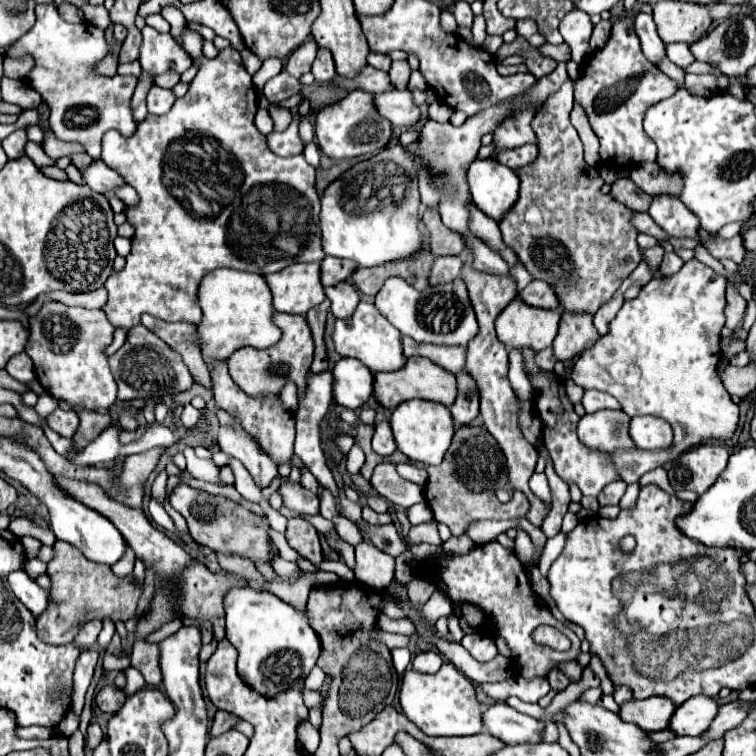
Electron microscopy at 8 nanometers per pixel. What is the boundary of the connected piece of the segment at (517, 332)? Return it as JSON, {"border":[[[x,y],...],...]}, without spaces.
{"border":[[[513,299],[497,317],[497,339],[511,349],[533,349],[535,353],[551,347],[561,315],[555,311],[539,311]]]}

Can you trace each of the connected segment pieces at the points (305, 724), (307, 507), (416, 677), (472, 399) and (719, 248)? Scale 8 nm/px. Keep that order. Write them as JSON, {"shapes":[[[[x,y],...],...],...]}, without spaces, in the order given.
{"shapes":[[[[301,721],[297,733],[299,733],[299,743],[301,743],[303,755],[313,755],[319,745],[319,729],[315,729],[309,721]]],[[[283,483],[279,493],[287,509],[301,515],[319,515],[319,499],[311,491],[303,489],[299,483]]],[[[443,663],[443,667],[433,673],[415,673],[411,669],[405,671],[399,703],[405,715],[431,737],[451,737],[451,735],[477,735],[481,733],[481,709],[475,697],[475,685],[453,665]]],[[[465,371],[457,373],[459,393],[455,405],[449,409],[457,425],[469,425],[479,415],[479,393],[475,391],[475,383]]],[[[701,229],[701,237],[699,241],[707,247],[707,251],[715,257],[715,259],[731,259],[735,263],[741,263],[745,253],[743,251],[743,241],[741,241],[741,235],[733,237],[733,239],[719,239],[717,235],[707,235],[703,229]]]]}

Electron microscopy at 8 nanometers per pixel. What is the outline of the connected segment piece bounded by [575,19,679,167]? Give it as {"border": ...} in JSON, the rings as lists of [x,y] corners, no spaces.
{"border":[[[619,19],[611,29],[611,37],[605,43],[605,47],[591,55],[591,59],[587,61],[587,65],[583,69],[583,75],[575,81],[575,101],[585,109],[591,129],[599,137],[601,161],[613,163],[615,167],[631,167],[631,165],[639,165],[645,161],[655,161],[657,147],[643,131],[641,121],[643,121],[647,107],[651,107],[653,103],[659,103],[659,99],[675,95],[677,91],[679,91],[677,81],[667,77],[655,65],[651,65],[651,61],[647,61],[647,57],[643,55],[643,51],[639,47],[639,37],[627,29],[627,19]]]}

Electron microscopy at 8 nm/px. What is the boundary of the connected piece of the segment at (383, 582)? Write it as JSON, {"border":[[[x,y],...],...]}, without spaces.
{"border":[[[359,543],[355,555],[355,579],[373,591],[385,591],[395,579],[395,558],[367,543]]]}

